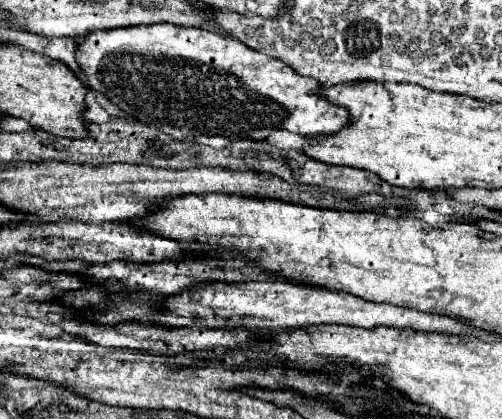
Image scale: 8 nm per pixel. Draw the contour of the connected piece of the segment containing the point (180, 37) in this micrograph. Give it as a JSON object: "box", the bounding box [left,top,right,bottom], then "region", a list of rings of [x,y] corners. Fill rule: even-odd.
{"box":[75,24,349,140],"region":[[[149,24],[149,26],[125,26],[125,28],[113,28],[113,30],[97,30],[97,32],[91,32],[87,34],[83,40],[77,42],[77,48],[75,48],[75,60],[83,72],[83,82],[87,88],[95,90],[95,92],[101,92],[103,96],[107,96],[109,102],[113,102],[117,108],[121,108],[125,112],[125,116],[131,116],[133,120],[141,122],[141,124],[149,124],[149,126],[155,126],[159,128],[161,132],[173,136],[175,140],[187,140],[187,138],[197,138],[201,134],[207,134],[207,136],[225,136],[225,138],[231,138],[231,140],[265,140],[267,134],[271,130],[277,130],[277,128],[283,128],[287,132],[293,132],[293,134],[301,134],[301,136],[315,136],[315,134],[333,134],[333,132],[339,132],[343,126],[349,124],[349,114],[345,108],[341,106],[335,106],[331,102],[327,102],[321,94],[319,94],[319,82],[315,82],[313,78],[303,78],[299,74],[295,74],[289,66],[285,66],[283,62],[275,60],[275,58],[269,58],[261,52],[255,52],[247,46],[243,46],[243,42],[231,38],[231,36],[225,36],[225,34],[219,34],[219,32],[209,32],[209,30],[203,30],[203,28],[185,28],[185,26],[175,26],[175,24]]]}

